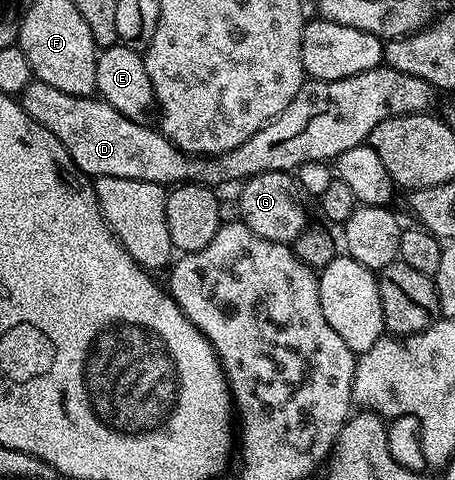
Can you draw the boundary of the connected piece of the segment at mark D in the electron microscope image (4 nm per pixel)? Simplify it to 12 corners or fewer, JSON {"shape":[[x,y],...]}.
{"shape":[[387,64],[305,81],[225,154],[189,156],[99,96],[23,110],[93,179],[220,188],[365,145],[437,91]]}

